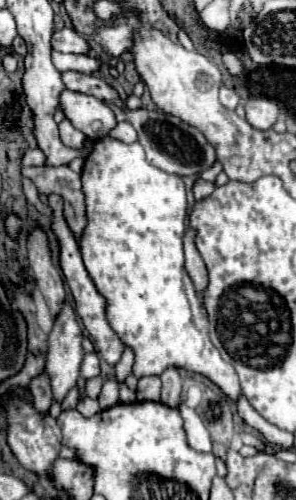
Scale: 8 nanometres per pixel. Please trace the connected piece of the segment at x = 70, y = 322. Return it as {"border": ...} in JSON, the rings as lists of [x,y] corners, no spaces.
{"border":[[[65,300],[53,322],[53,330],[49,332],[49,352],[45,360],[45,368],[53,386],[53,398],[59,402],[77,384],[83,360],[81,340],[83,336],[75,312]]]}

